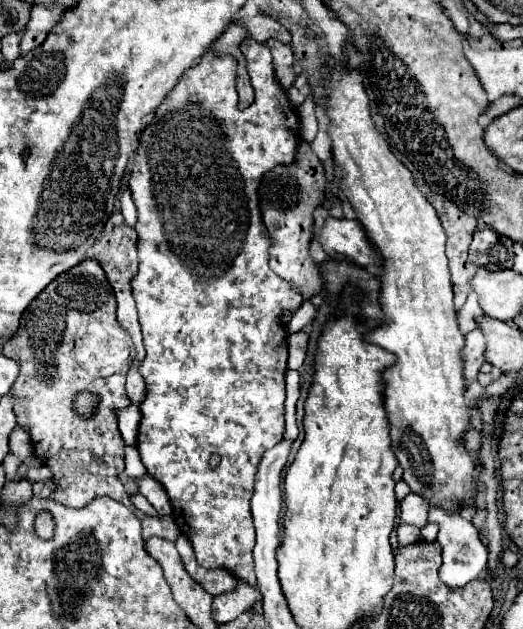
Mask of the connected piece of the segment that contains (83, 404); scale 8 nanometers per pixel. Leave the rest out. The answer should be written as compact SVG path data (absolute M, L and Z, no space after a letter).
M80 393L80 395L76 397L76 401L74 401L74 407L78 409L78 413L82 413L84 417L88 417L90 413L94 413L96 401L98 401L98 399L94 399L92 393Z

